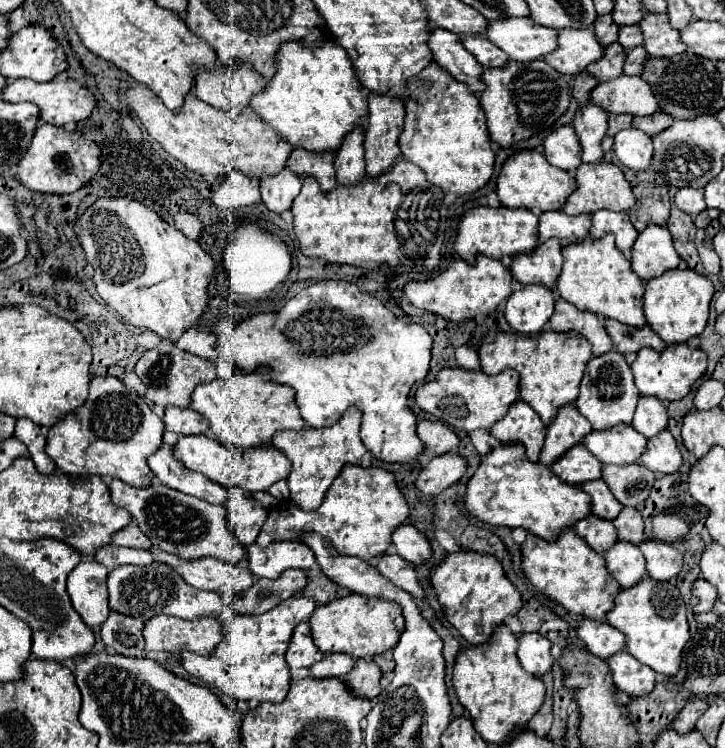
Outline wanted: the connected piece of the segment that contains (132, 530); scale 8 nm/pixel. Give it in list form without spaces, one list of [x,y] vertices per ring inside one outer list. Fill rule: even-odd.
[[[135,520],[113,536],[113,544],[115,546],[129,546],[129,548],[147,548],[147,550],[151,548],[149,538],[139,530]]]

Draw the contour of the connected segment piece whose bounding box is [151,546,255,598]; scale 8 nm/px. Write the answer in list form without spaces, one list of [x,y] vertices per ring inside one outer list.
[[[151,548],[151,554],[157,562],[165,562],[173,566],[189,586],[199,590],[213,590],[221,592],[227,598],[233,598],[253,586],[255,578],[247,568],[229,566],[225,562],[217,562],[215,558],[205,558],[199,562],[185,562],[173,554],[161,552],[159,548]]]

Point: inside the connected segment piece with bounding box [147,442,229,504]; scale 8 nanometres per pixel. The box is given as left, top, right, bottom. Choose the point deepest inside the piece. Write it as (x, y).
(167, 468)

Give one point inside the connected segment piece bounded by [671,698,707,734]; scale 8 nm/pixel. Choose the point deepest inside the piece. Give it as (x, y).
(685, 722)

